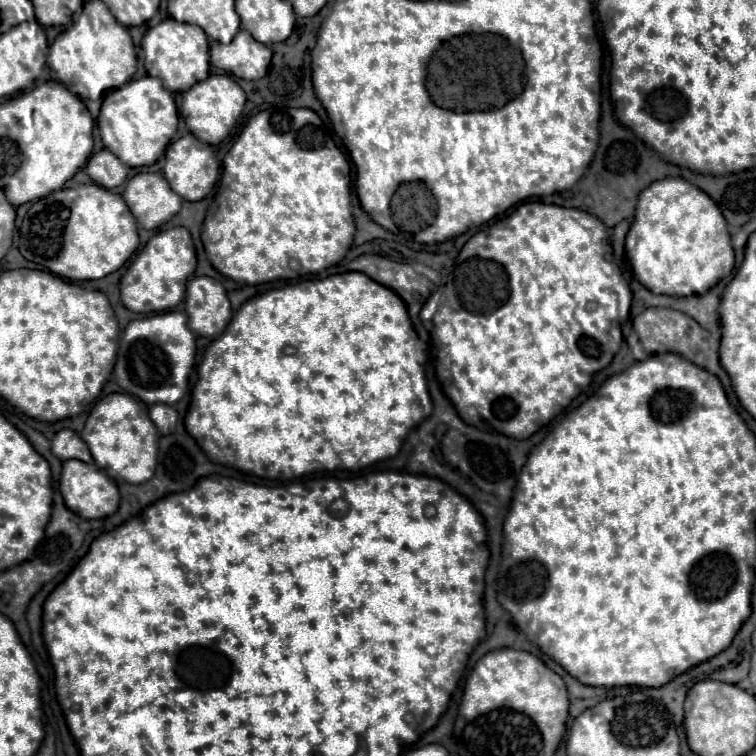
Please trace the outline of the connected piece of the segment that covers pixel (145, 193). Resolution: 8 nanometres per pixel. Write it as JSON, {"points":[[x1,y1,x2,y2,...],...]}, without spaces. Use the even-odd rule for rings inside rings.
{"points":[[141,172,127,182,123,200,131,208,131,214,141,228,153,230,171,220,179,208,181,198,169,188,163,174]]}

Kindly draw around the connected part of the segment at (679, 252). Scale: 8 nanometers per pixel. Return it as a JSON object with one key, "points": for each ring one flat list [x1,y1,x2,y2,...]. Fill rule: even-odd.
{"points":[[683,178,657,180,639,194,634,220,626,237,627,255,635,278,655,294,667,294,673,298,685,298,693,294,705,294,721,278,729,276,735,264,727,222,711,198,685,182]]}

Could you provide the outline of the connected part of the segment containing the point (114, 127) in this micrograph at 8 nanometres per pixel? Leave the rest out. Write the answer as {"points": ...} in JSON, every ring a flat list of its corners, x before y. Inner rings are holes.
{"points":[[143,76,111,90,102,101,97,118,103,146,131,168,155,164,175,136,178,122,178,110,171,92,165,90,161,80,153,76]]}

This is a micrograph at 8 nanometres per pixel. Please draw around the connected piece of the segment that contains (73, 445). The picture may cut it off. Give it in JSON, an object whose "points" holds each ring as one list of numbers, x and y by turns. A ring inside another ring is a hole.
{"points":[[59,430,51,442,51,452,59,458,59,460,83,460,83,462,93,462,91,452,87,448,87,444,73,432,73,430]]}

